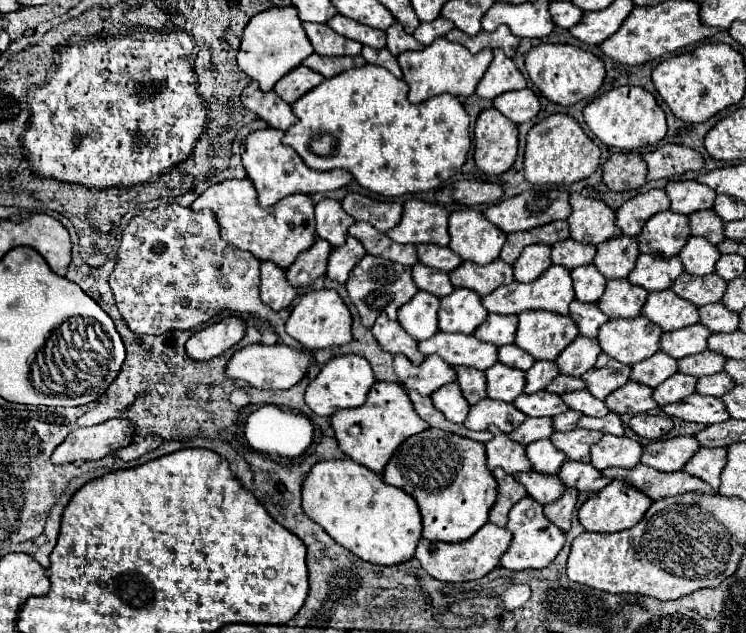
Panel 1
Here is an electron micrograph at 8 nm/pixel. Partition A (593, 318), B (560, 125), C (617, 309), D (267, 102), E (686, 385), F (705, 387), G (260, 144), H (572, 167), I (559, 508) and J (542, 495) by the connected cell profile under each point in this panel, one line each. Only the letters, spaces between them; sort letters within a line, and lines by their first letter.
A
B H
C
D
E
F
G
I
J

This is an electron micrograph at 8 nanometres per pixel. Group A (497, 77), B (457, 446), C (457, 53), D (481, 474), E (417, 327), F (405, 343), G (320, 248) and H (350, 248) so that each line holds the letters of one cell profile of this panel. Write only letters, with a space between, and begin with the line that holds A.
A
B D
C
E
F
G
H

